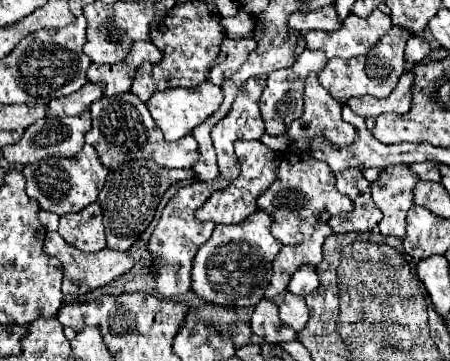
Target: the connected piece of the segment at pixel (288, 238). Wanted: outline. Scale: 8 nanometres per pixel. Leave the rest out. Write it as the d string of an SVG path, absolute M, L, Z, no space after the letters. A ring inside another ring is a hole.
M287 155L281 161L281 167L277 171L277 179L271 183L271 187L257 199L257 205L261 211L267 211L273 215L273 235L279 239L283 245L295 245L307 239L313 233L315 223L329 219L335 213L345 213L353 209L353 201L345 195L341 195L335 189L335 175L331 167L323 165L323 181L319 175L319 169L313 167L311 163L321 163L313 157L297 157L297 155Z

